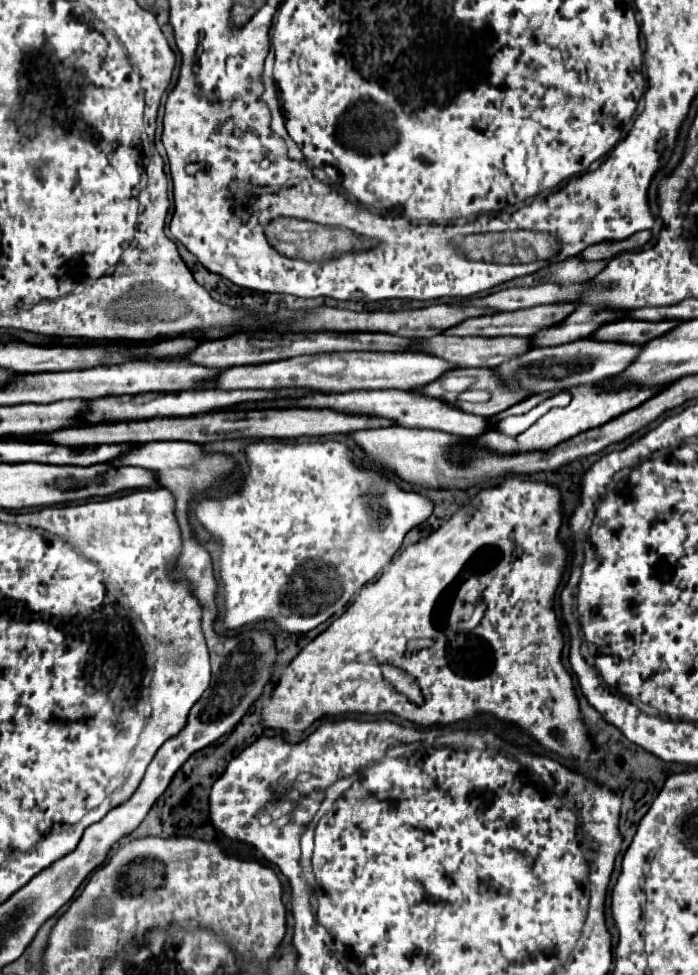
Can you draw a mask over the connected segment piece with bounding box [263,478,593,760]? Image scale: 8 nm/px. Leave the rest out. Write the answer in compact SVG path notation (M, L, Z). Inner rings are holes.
M507 478L501 486L481 490L431 536L407 546L395 556L383 576L377 582L367 584L343 616L293 658L263 708L263 724L301 732L321 716L345 712L395 712L405 720L429 726L451 724L471 718L477 712L487 712L499 720L515 722L539 744L565 758L579 760L589 754L593 744L581 722L571 676L561 664L563 638L553 612L553 594L561 580L567 556L565 548L557 542L559 524L559 490L549 484ZM483 598L487 610L481 622L467 630L463 618L469 618L473 606L465 604L475 604ZM408 645L420 645L422 649L418 649L417 654L407 654ZM371 658L405 666L417 678L425 702L417 706L405 694L397 692Z

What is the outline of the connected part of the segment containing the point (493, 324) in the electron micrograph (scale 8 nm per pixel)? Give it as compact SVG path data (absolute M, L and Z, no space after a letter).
M547 304L533 306L527 310L515 312L495 312L485 316L475 316L459 322L445 330L445 334L453 336L529 336L533 330L541 326L553 326L553 322L561 322L565 314L575 310L573 304Z

